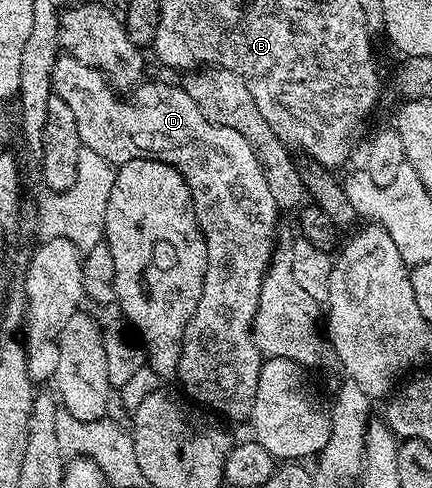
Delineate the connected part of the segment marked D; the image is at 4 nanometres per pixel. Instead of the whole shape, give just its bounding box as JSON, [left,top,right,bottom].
[50,53,280,421]

